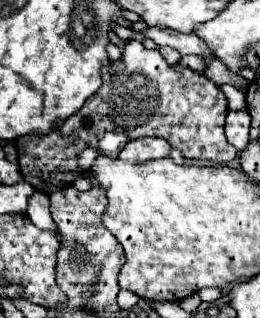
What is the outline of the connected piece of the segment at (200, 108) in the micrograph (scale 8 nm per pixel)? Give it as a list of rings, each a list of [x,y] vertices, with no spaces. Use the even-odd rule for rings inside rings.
[[[151,50],[147,52],[147,64],[139,60],[125,64],[123,60],[105,68],[103,86],[97,94],[87,98],[79,112],[59,120],[51,134],[27,134],[17,138],[19,168],[23,180],[47,194],[71,186],[81,174],[75,156],[85,144],[95,146],[99,154],[115,158],[129,140],[141,136],[161,136],[173,148],[179,148],[185,158],[229,164],[237,156],[237,150],[225,138],[225,116],[227,100],[217,84],[181,64],[167,64],[157,50]],[[93,138],[97,138],[97,144],[93,144]]]

